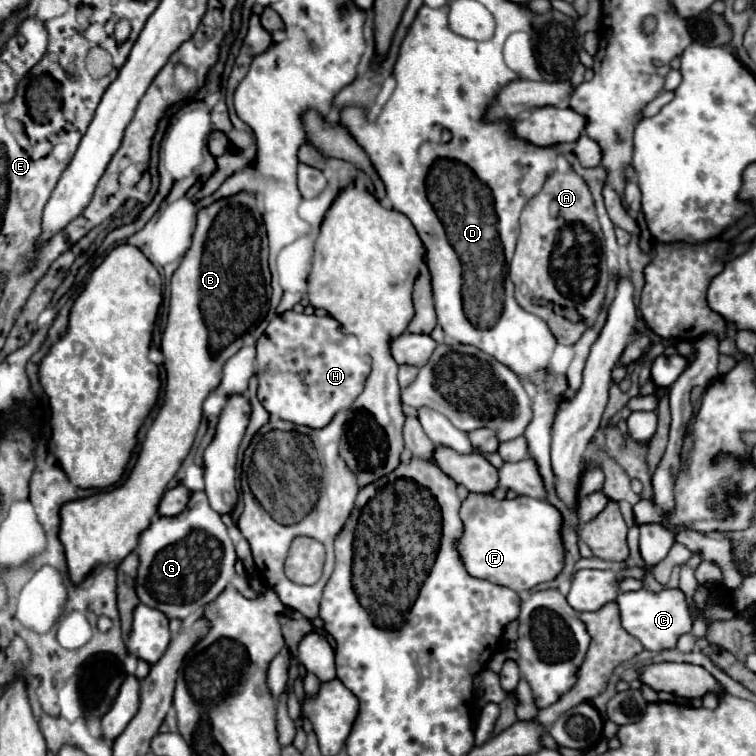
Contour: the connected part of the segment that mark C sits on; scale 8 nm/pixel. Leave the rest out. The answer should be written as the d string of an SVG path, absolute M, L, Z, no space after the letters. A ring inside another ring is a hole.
M640 588L636 592L622 592L616 600L620 604L622 626L650 652L664 652L676 648L678 638L692 630L688 600L680 588L662 588L660 592Z

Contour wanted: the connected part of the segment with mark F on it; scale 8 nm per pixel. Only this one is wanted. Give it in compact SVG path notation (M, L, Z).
M470 494L460 508L464 522L464 536L458 542L460 556L466 570L474 578L484 578L494 584L506 586L514 592L524 592L540 582L554 580L564 568L564 544L562 544L562 514L548 502L530 496L516 496L512 500L496 500L492 494Z

